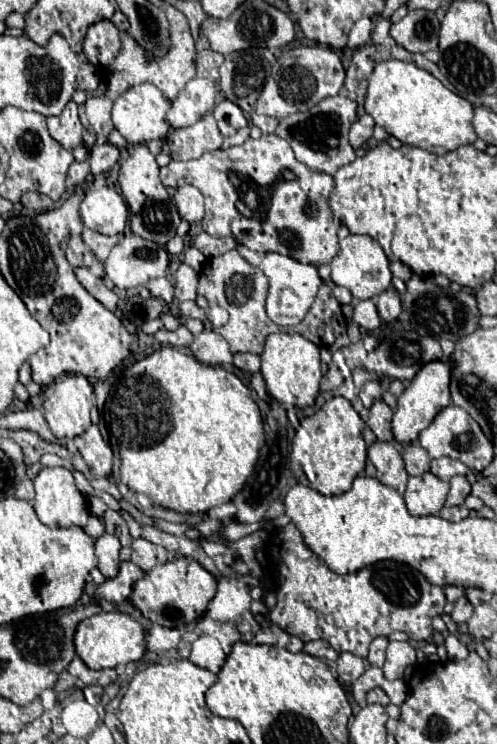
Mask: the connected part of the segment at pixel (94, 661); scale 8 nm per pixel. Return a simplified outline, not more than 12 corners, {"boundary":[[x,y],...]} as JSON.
{"boundary":[[100,612],[78,624],[74,646],[88,668],[146,654],[144,628]]}

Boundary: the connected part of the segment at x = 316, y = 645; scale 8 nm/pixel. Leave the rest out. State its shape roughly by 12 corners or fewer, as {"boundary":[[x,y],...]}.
{"boundary":[[326,640],[304,644],[304,652],[316,658],[336,660],[338,652]]}

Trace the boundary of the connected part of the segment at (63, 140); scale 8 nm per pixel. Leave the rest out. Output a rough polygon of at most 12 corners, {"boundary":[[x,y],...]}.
{"boundary":[[78,104],[48,118],[48,132],[66,150],[82,142]]}

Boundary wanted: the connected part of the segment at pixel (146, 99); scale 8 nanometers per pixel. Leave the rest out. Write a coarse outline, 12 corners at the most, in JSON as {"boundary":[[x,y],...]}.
{"boundary":[[154,84],[114,100],[114,128],[130,144],[168,134],[170,102]]}

